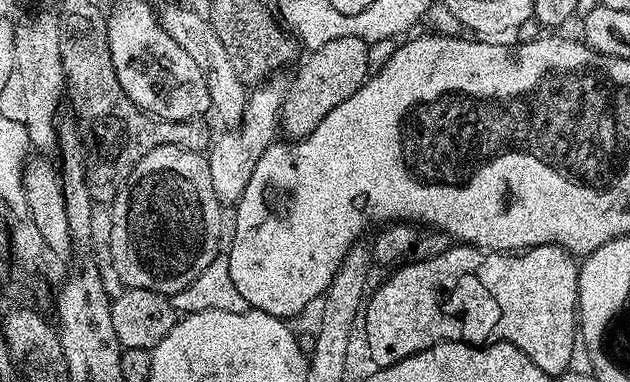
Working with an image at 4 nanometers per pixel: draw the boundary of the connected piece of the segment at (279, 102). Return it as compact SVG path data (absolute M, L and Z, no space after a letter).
M269 78L263 84L255 85L247 93L244 117L239 127L221 131L221 136L217 140L215 137L207 149L210 179L214 181L214 194L218 194L221 205L235 205L242 190L246 190L246 182L250 182L250 174L254 172L254 166L258 166L258 158L277 139L286 84L285 81L276 79L280 78Z

